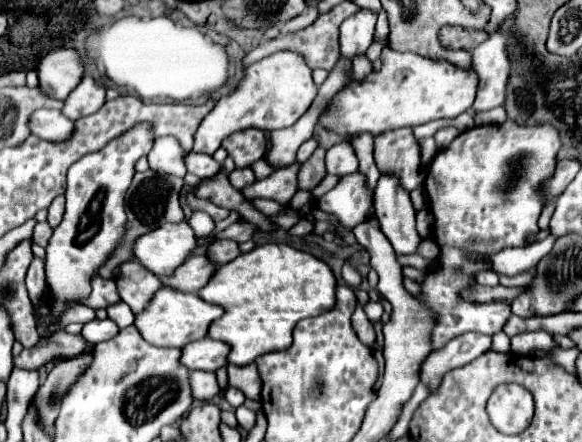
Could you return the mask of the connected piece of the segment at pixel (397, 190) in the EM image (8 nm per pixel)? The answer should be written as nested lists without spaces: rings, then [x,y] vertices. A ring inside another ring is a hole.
[[[383,175],[379,179],[375,187],[375,215],[395,253],[415,253],[421,241],[415,229],[415,209],[409,191],[403,189],[397,175]]]

